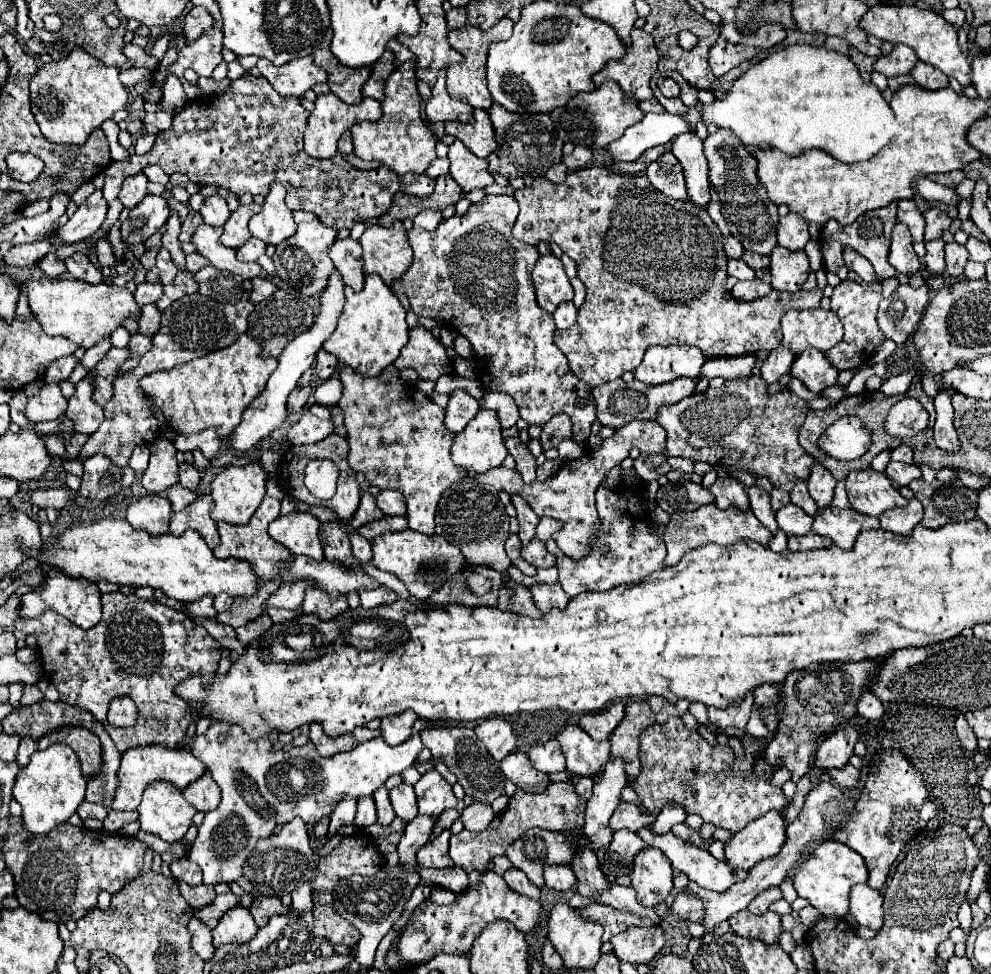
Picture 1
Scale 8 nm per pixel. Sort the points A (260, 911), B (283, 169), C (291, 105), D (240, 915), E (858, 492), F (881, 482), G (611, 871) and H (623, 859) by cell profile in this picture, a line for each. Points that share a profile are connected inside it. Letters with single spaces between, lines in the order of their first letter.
A
B C
D
E F
G H

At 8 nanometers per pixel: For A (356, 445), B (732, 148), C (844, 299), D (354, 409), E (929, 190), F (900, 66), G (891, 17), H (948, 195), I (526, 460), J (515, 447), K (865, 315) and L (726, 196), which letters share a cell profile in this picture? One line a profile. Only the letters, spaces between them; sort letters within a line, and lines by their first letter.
A D
B L
C K
E H
F
G
I J

